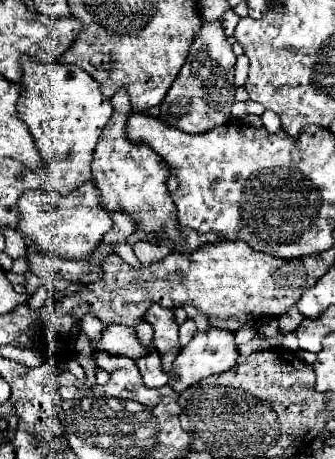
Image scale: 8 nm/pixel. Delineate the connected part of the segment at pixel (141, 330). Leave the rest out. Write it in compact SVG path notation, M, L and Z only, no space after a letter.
M144 320L138 324L136 334L138 334L138 340L140 340L142 346L150 346L152 344L152 330L150 330L150 324L146 324Z

